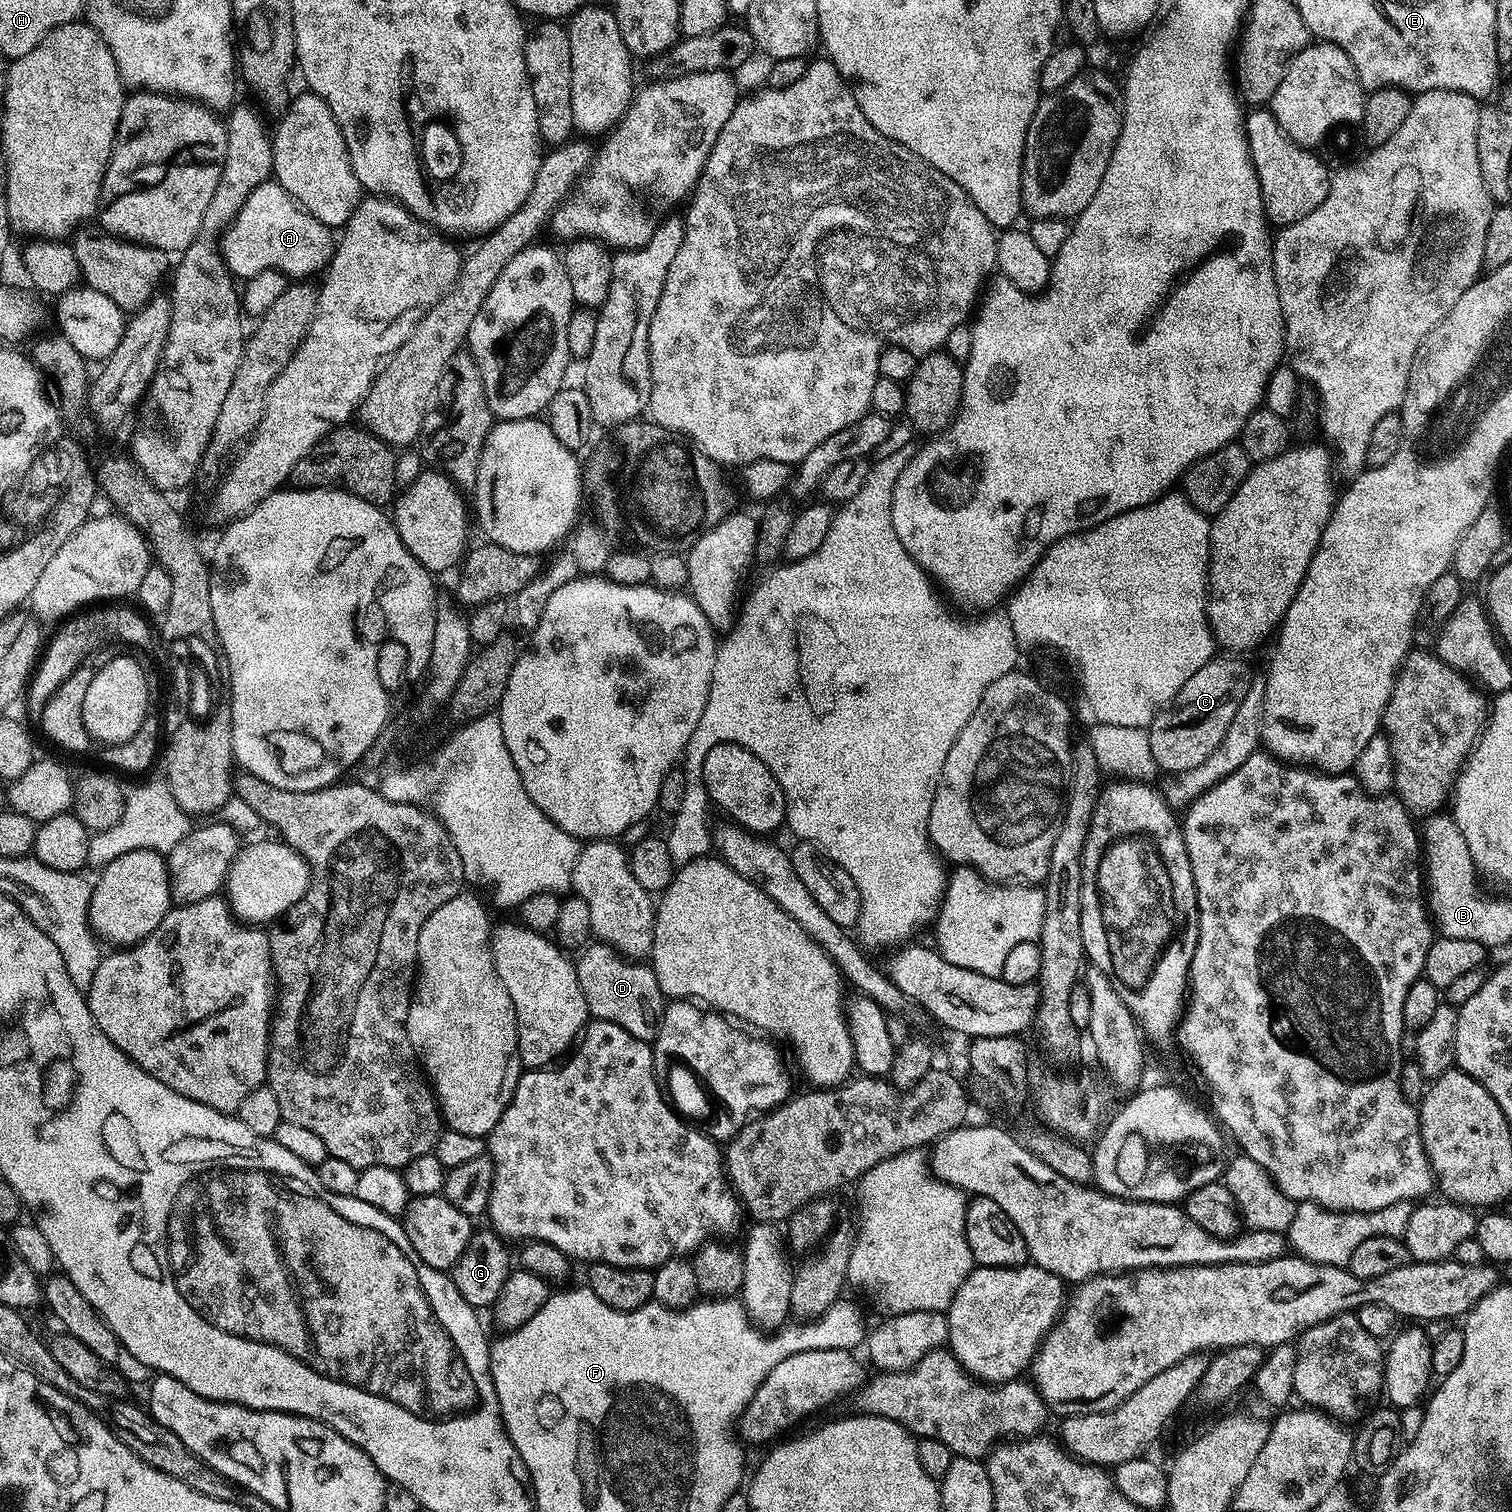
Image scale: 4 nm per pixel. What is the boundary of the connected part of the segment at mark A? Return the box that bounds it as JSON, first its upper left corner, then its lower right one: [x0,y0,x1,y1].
[218,179,334,278]

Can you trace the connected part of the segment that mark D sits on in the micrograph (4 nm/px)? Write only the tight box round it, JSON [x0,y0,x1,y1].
[574,942,666,1042]

